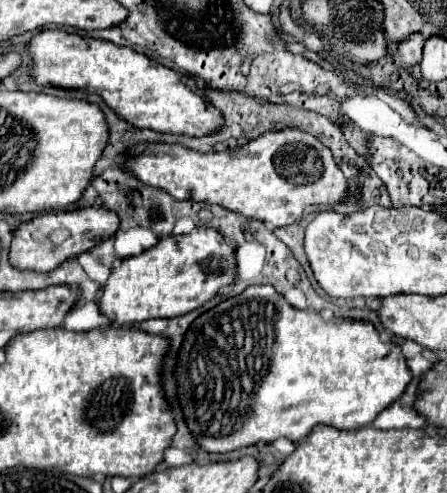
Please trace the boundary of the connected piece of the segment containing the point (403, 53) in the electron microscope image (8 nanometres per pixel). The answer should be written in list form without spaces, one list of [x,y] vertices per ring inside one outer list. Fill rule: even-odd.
[[[412,34],[408,36],[400,46],[398,52],[394,54],[394,64],[406,70],[412,70],[422,56],[422,46],[424,46],[424,38],[420,34]]]

